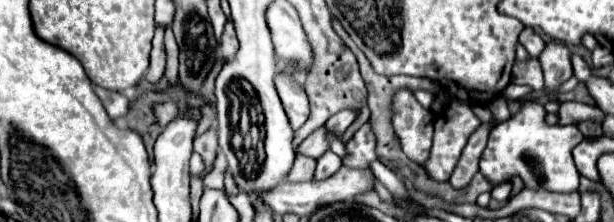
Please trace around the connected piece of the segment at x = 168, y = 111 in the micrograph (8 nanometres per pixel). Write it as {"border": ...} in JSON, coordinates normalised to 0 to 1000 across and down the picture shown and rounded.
{"border":[[[269,459],[269,468],[256,468],[252,477],[252,523],[259,541],[262,568],[282,550],[288,523],[295,523],[295,486],[288,459]]]}

